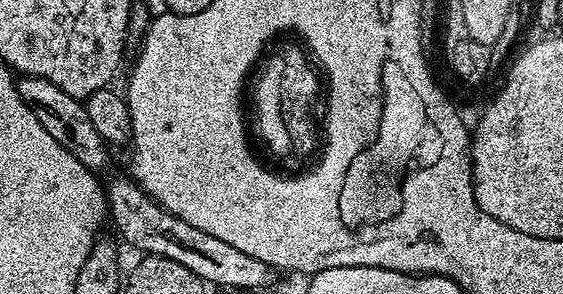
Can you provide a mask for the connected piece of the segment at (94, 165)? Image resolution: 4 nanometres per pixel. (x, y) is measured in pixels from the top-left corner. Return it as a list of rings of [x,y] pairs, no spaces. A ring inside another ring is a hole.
[[[20,76],[16,80],[16,88],[20,91],[20,97],[24,99],[26,106],[34,110],[38,122],[42,122],[42,126],[46,126],[46,131],[54,137],[54,142],[66,146],[66,150],[70,150],[70,154],[74,154],[74,158],[78,158],[82,166],[94,173],[103,173],[103,168],[108,164],[109,145],[105,144],[98,130],[94,130],[83,103],[77,97],[66,94],[66,90],[58,90],[54,82],[46,82],[46,78],[37,76]]]

